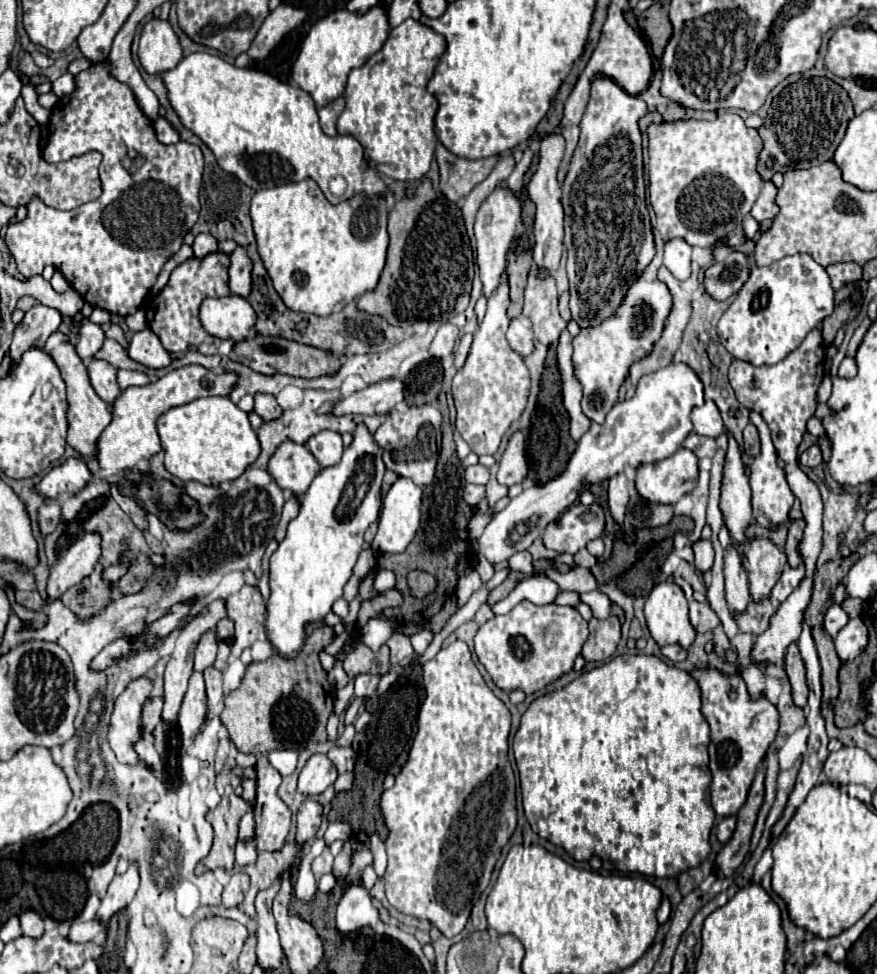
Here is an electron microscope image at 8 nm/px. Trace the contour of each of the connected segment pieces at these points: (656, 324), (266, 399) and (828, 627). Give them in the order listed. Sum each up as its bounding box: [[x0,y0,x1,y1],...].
[[573,278,671,424],[255,394,283,422],[825,604,847,636]]

